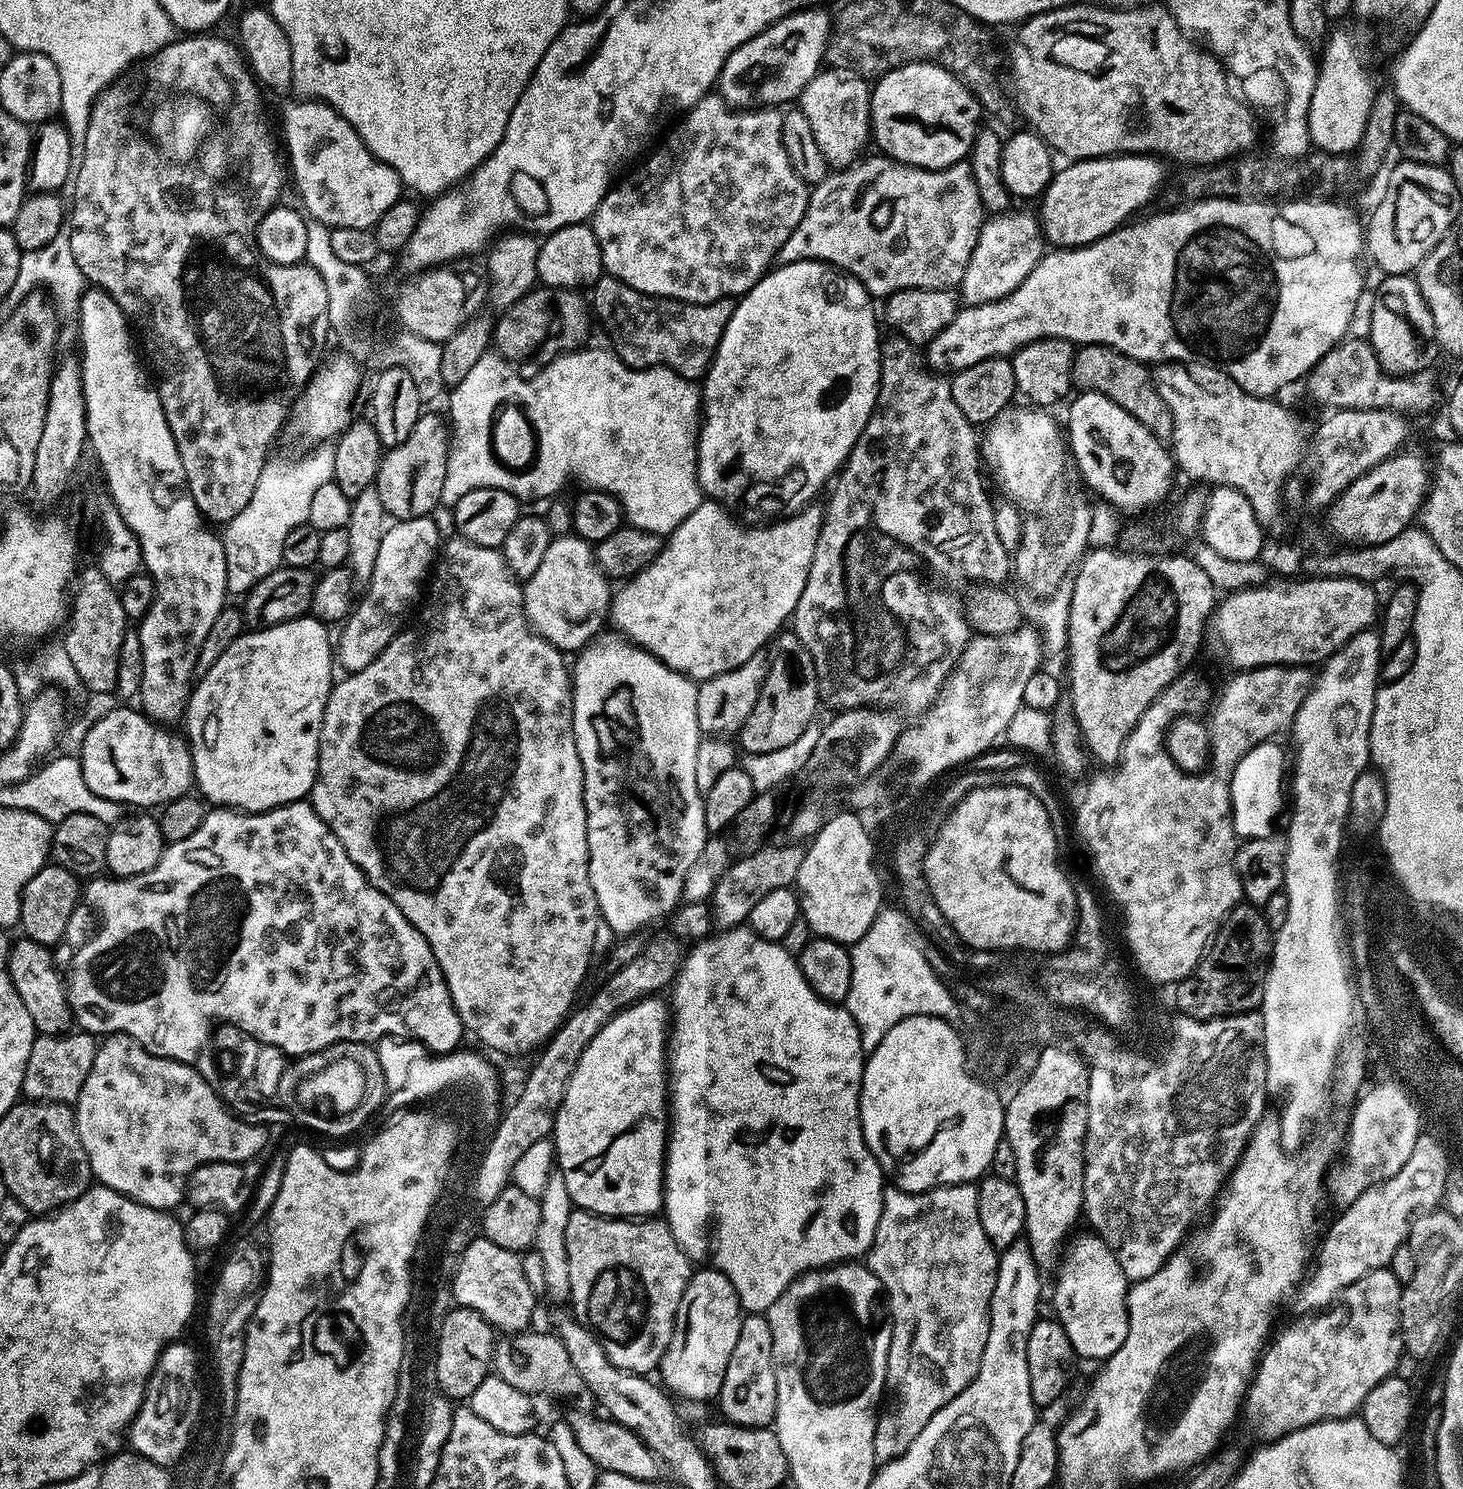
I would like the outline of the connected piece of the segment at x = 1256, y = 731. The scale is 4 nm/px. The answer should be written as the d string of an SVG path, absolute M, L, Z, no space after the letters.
M1268 665L1262 668L1245 669L1233 676L1235 677L1224 688L1214 714L1208 718L1211 734L1211 754L1208 767L1199 773L1184 771L1180 773L1180 776L1184 775L1184 780L1204 780L1204 784L1220 784L1224 792L1230 789L1236 766L1250 749L1259 743L1279 737L1280 732L1287 733L1291 729L1293 718L1297 716L1314 679L1313 671L1303 665Z

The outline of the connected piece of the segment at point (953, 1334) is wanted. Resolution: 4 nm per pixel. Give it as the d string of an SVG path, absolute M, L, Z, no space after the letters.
M975 1183L947 1184L928 1192L904 1192L895 1186L884 1189L878 1230L874 1230L872 1249L866 1257L866 1266L882 1282L892 1318L884 1395L874 1430L877 1461L887 1462L902 1455L910 1442L922 1434L922 1426L946 1402L962 1394L978 1374L982 1350L986 1350L986 1338L990 1334L990 1304L998 1252L986 1238L986 1230L982 1230L976 1189Z

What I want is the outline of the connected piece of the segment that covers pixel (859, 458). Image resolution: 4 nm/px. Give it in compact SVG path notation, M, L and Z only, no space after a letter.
M888 334L883 337L880 346L880 392L876 396L876 409L866 422L854 450L848 455L848 461L835 477L831 485L832 493L831 488L827 493L828 504L823 505L824 521L818 534L818 546L814 546L814 562L810 562L808 581L806 586L802 586L802 598L798 598L798 606L790 617L791 631L795 632L802 646L810 650L810 658L816 667L820 704L836 712L869 706L899 710L901 713L925 712L936 701L970 639L970 625L964 614L964 601L959 588L967 580L1000 586L1010 576L1010 554L1006 546L1002 546L998 530L994 530L994 500L988 497L988 492L984 489L985 473L982 471L981 441L978 439L977 425L971 424L966 414L958 410L951 379L947 375L929 371L921 353L919 356L916 352L919 352L917 345L911 344L904 336Z

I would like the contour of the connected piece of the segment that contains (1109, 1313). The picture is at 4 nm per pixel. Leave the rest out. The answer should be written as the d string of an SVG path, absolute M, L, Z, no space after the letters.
M1073 1235L1067 1241L1062 1259L1055 1269L1056 1275L1056 1312L1055 1319L1066 1330L1081 1361L1108 1360L1126 1342L1128 1329L1128 1290L1130 1282L1118 1266L1118 1258L1106 1246L1100 1236Z

